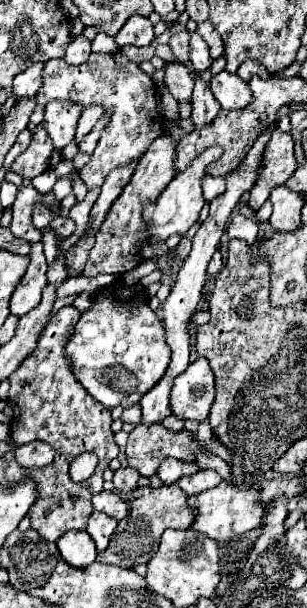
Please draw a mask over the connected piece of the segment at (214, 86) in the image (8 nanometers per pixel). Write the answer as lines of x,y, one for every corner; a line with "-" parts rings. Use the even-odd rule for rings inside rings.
221,71
211,79
211,91
223,109
245,109
251,103
249,85
233,73

